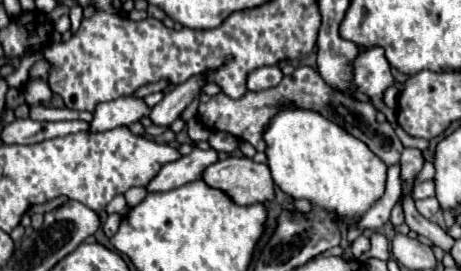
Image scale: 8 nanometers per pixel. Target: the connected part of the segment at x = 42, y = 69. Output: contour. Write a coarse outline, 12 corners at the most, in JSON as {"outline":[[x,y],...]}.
{"outline":[[38,60],[30,68],[30,78],[48,80],[50,62]]}

